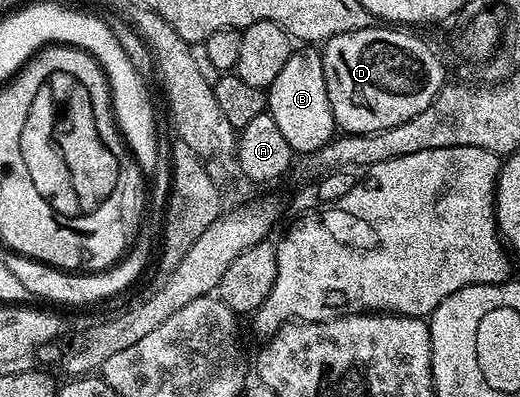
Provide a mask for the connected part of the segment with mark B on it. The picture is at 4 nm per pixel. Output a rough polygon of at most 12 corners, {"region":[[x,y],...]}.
{"region":[[299,47],[267,90],[296,153],[336,136],[323,55]]}

